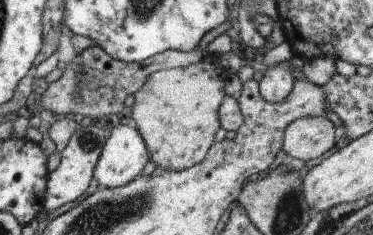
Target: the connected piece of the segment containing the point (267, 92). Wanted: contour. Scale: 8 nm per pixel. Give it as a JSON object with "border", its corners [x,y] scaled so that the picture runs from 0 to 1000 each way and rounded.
{"border":[[[783,234],[767,260],[767,281],[759,264],[724,281],[694,340],[697,404],[721,434],[759,434],[786,374],[791,340],[786,302],[802,298],[812,264],[807,243]]]}

